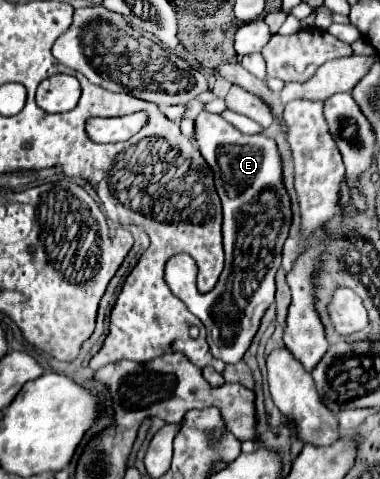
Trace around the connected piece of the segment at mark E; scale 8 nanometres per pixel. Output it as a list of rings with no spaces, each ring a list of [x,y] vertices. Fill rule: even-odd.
[[[200,112],[196,118],[196,144],[204,160],[214,172],[216,192],[222,200],[222,214],[224,214],[222,236],[224,236],[226,268],[216,288],[210,294],[202,296],[202,294],[196,294],[194,268],[190,268],[188,256],[176,254],[166,262],[166,282],[172,294],[178,294],[178,298],[188,306],[188,310],[194,316],[198,316],[206,326],[207,342],[212,355],[225,363],[236,364],[238,360],[242,360],[254,334],[258,332],[260,318],[264,316],[266,308],[274,302],[274,292],[276,292],[274,276],[282,264],[282,246],[288,238],[290,224],[292,224],[292,204],[290,204],[290,196],[282,178],[282,158],[272,138],[264,134],[246,136],[238,128],[234,128],[230,122],[226,122],[220,114]]]

